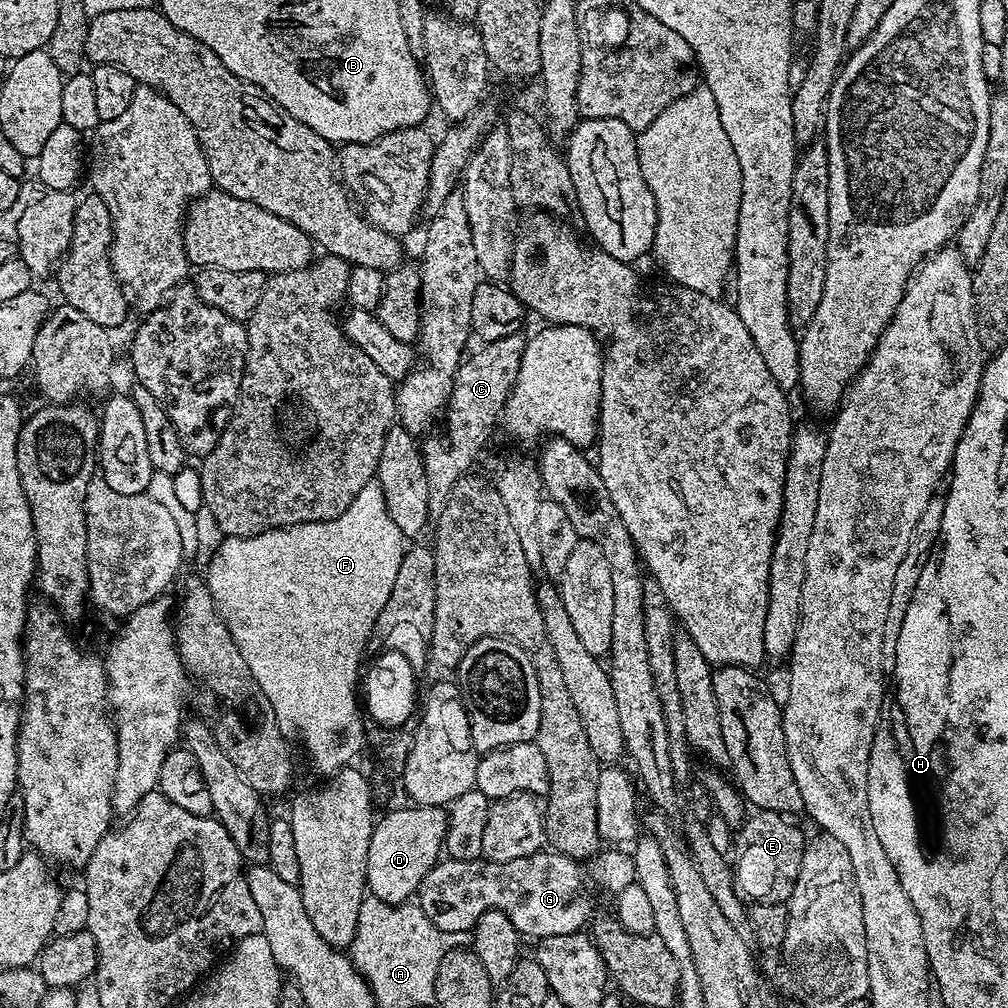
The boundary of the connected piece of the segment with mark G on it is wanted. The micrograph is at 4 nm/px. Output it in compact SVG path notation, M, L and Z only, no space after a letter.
M539 850L532 856L515 858L505 864L485 858L478 860L444 858L422 878L418 891L418 905L437 928L448 932L472 932L482 914L495 911L506 914L506 918L514 922L514 926L524 938L528 936L543 938L554 934L579 932L589 923L588 915L592 912L592 900L588 897L588 888L584 885L584 872L580 868L583 868L581 861L563 856L555 850Z

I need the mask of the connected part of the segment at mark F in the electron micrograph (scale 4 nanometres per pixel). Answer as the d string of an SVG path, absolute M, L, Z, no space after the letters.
M373 482L367 484L346 506L338 518L327 520L326 522L310 522L309 524L292 524L289 528L271 528L262 534L253 536L230 536L218 546L214 558L206 566L206 583L210 594L214 598L216 607L225 624L228 625L232 641L242 650L242 658L246 658L246 666L250 666L250 674L254 674L254 682L262 686L262 694L270 698L270 706L274 706L274 714L277 720L285 725L293 724L300 731L300 736L304 739L304 744L308 747L308 752L312 755L312 764L321 772L321 777L333 776L340 769L349 767L352 760L360 751L366 748L364 717L361 705L356 705L358 700L358 676L356 671L361 671L360 659L364 656L364 647L368 644L368 639L372 636L372 630L377 627L376 619L379 612L386 606L387 599L390 598L391 590L394 588L394 580L398 575L398 568L402 564L406 551L406 537L402 530L398 530L394 518L386 510L386 498L382 494L380 485Z

